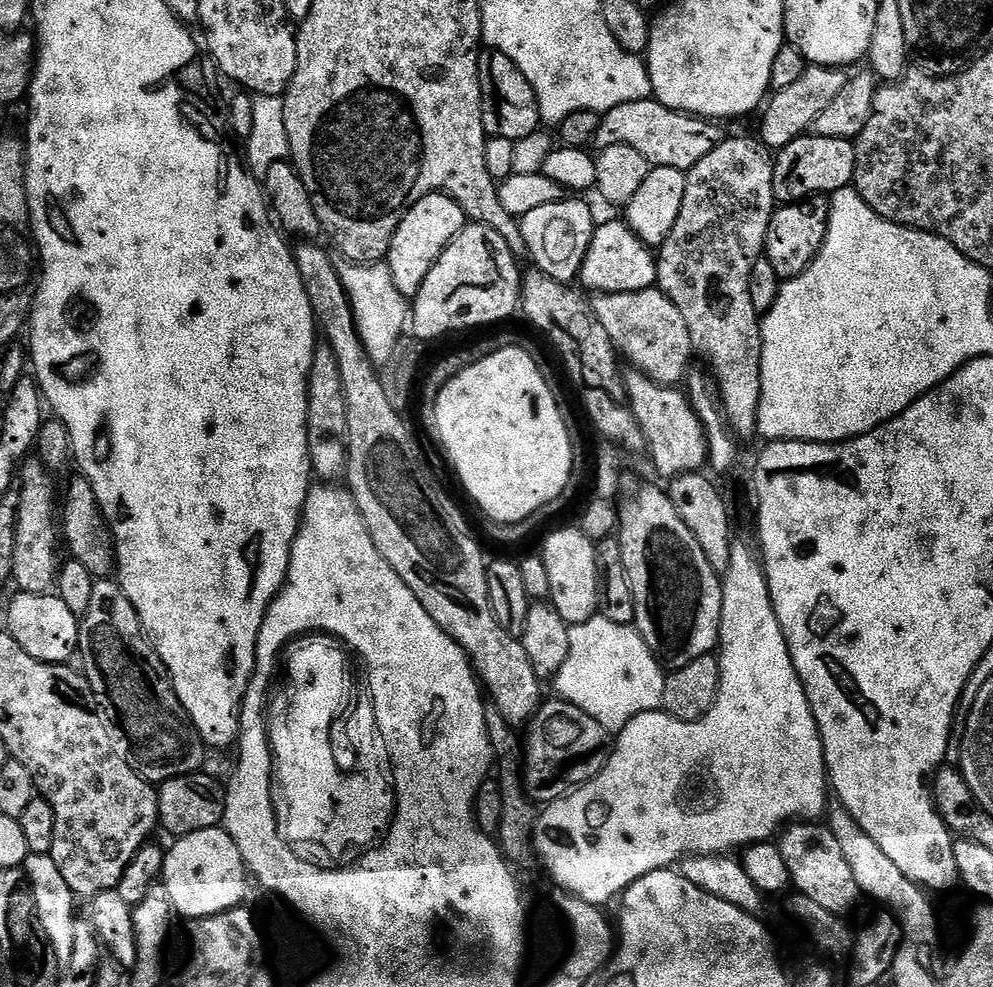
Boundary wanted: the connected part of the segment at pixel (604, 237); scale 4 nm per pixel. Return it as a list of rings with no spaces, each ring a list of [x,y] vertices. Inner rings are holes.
[[[623,219],[608,220],[605,224],[603,221],[597,223],[578,280],[592,294],[626,294],[646,290],[656,284],[656,256],[653,249],[644,244],[642,238],[638,238],[638,234],[634,234],[632,227]]]

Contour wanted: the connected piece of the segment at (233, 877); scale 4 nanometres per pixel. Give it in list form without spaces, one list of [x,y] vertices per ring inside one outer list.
[[[223,827],[210,830],[198,830],[194,834],[186,834],[175,841],[171,849],[167,849],[164,858],[162,884],[168,887],[167,903],[177,912],[188,916],[189,921],[200,920],[204,916],[216,916],[219,912],[229,912],[231,908],[239,908],[245,903],[244,895],[248,892],[250,873],[244,863],[242,854]]]

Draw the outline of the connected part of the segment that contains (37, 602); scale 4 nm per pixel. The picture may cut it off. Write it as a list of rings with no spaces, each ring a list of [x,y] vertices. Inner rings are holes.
[[[21,592],[15,593],[16,597],[8,604],[7,631],[16,639],[18,646],[30,654],[30,658],[38,658],[43,664],[67,664],[74,650],[80,645],[81,621],[66,606],[66,602],[60,600],[59,595],[45,594],[43,592]]]

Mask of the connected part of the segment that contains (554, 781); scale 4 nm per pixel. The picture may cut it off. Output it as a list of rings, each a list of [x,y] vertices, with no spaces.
[[[545,699],[541,703],[540,711],[533,716],[531,725],[527,729],[528,737],[525,735],[522,740],[524,788],[528,791],[528,797],[540,806],[547,806],[553,800],[559,800],[561,796],[568,795],[573,788],[590,783],[606,766],[614,747],[614,740],[609,729],[603,728],[597,720],[590,718],[586,710],[574,706],[569,700],[551,699]]]

